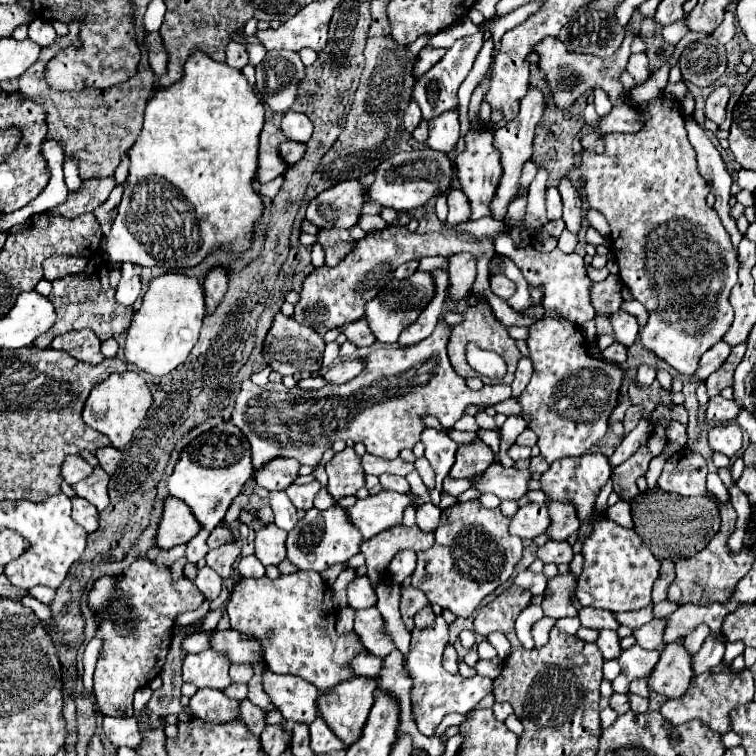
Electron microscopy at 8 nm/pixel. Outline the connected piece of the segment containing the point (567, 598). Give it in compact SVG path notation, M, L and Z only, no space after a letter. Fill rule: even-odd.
M555 575L547 583L547 591L543 595L541 609L545 617L559 619L559 617L575 617L575 607L571 605L571 593L575 591L575 577L573 575Z

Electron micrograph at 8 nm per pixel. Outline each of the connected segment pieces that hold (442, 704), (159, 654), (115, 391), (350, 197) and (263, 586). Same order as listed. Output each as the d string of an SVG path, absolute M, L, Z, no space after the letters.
M437 617L435 625L429 629L413 629L413 637L411 637L411 649L409 655L405 657L405 671L407 675L413 679L413 687L411 687L411 707L413 707L413 715L415 715L415 723L419 727L419 731L427 737L431 737L435 733L435 727L443 721L445 715L449 713L469 713L477 707L477 703L491 693L491 679L487 677L471 677L465 679L461 675L451 675L449 671L443 669L441 665L441 655L443 655L443 647L449 641L449 631L447 631L447 623L443 621L443 617Z
M137 557L125 575L101 575L93 589L87 593L87 607L103 617L105 621L97 623L97 633L103 639L103 647L99 651L97 667L95 667L95 703L101 713L115 715L115 711L131 711L133 709L133 693L137 687L147 685L153 677L161 673L165 657L169 653L169 645L173 639L175 617L185 611L195 611L205 601L205 595L195 587L195 583L187 577L177 581L171 579L171 569L167 565L157 565L147 557Z
M135 371L111 373L105 381L97 383L91 389L91 395L89 395L89 399L85 403L85 409L83 409L83 421L89 427L97 429L99 433L105 433L113 447L123 449L131 441L133 431L143 421L151 401L153 399L151 399L149 387L145 385L145 379L139 373L135 373Z
M357 181L337 183L307 205L307 219L317 227L349 229L357 223L363 205L363 187Z
M297 571L291 575L281 575L279 579L269 579L269 577L261 577L261 579L249 579L249 577L235 577L233 579L233 589L231 589L231 601L227 605L227 615L231 619L231 629L241 631L245 635L267 635L267 631L271 633L271 643L267 643L267 651L265 651L265 663L267 667L271 667L271 671L275 673L289 673L289 675L299 675L311 683L315 683L315 687L319 687L319 691L327 691L331 687L335 687L337 683L351 679L351 671L347 671L347 659L365 651L363 645L357 641L357 633L351 631L347 635L339 635L335 631L335 617L337 613L333 613L333 603L331 603L331 587L321 579L321 575L315 575L313 571Z

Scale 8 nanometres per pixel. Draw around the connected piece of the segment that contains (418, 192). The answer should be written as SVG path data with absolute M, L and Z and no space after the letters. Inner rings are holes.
M421 149L421 151L399 151L389 159L383 159L375 171L375 181L365 189L365 199L375 201L381 207L395 211L415 211L423 207L435 191L447 191L451 187L451 165L445 153Z

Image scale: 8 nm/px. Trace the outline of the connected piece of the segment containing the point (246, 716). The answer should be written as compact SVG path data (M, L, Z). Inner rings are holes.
M243 699L239 703L239 715L237 719L241 719L245 723L245 727L253 733L253 735L259 735L259 731L263 731L265 727L265 711L255 707L249 699Z

